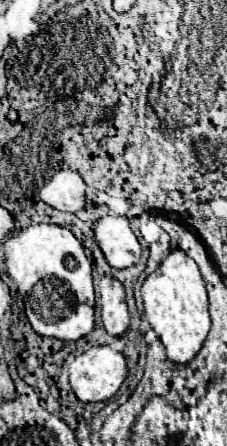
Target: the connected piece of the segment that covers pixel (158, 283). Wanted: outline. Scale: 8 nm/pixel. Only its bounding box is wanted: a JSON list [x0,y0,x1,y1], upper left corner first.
[142,250,210,364]

